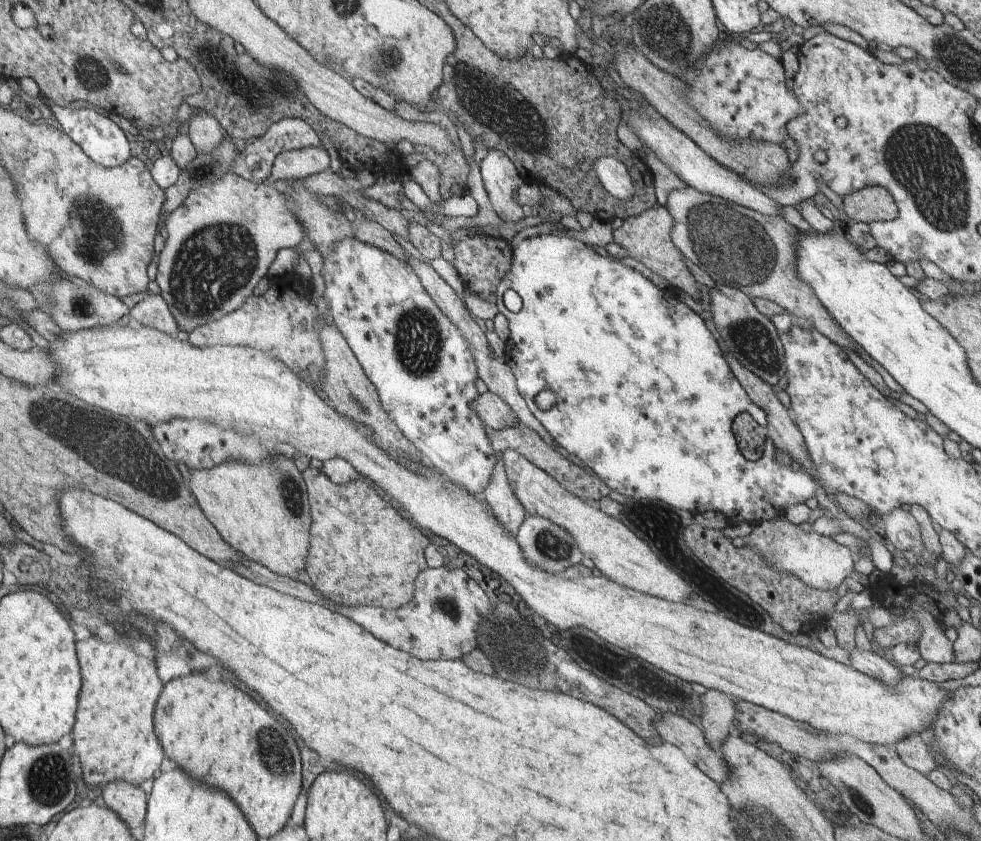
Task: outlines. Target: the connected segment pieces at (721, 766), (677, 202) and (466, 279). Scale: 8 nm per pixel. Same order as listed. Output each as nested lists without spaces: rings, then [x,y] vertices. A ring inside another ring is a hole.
[[[659,713],[659,715],[660,718],[654,724],[656,724],[658,734],[662,737],[663,742],[678,747],[690,762],[696,763],[701,768],[702,772],[709,775],[714,781],[719,782],[719,784],[724,785],[726,783],[724,780],[728,778],[728,765],[720,752],[713,751],[708,746],[703,730],[700,730],[698,726],[685,717],[678,716],[678,714]]]
[[[688,184],[668,192],[664,208],[673,220],[669,230],[670,238],[684,258],[703,268],[719,284],[729,284],[731,287],[740,289],[750,298],[760,297],[772,300],[778,306],[782,306],[794,319],[810,320],[812,326],[827,339],[839,347],[854,351],[859,356],[854,349],[857,344],[852,337],[831,317],[814,291],[797,274],[797,240],[801,235],[800,230],[784,219],[763,215],[717,195],[703,193]]]
[[[472,235],[463,238],[454,248],[455,265],[468,292],[490,302],[496,302],[499,282],[507,275],[508,260],[504,260],[502,256],[504,240],[491,236],[490,242],[494,244],[490,244],[488,254],[488,236]]]

